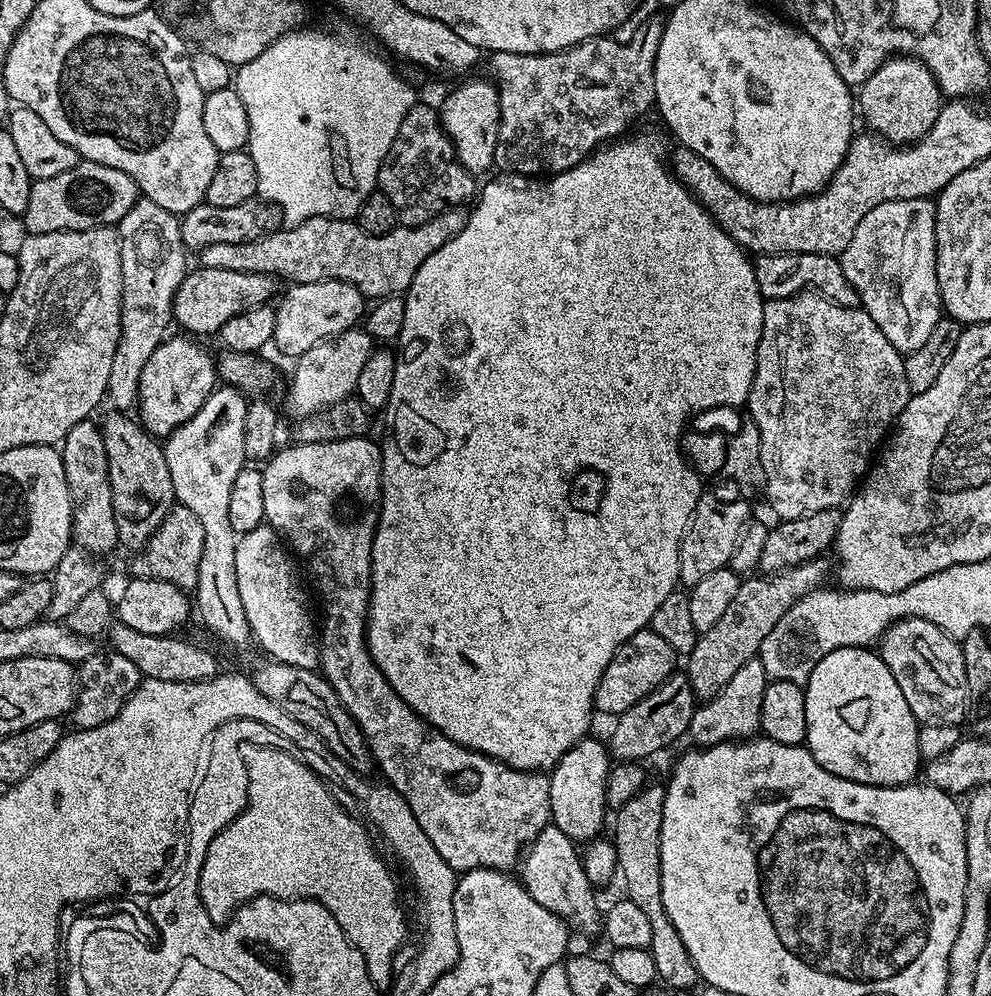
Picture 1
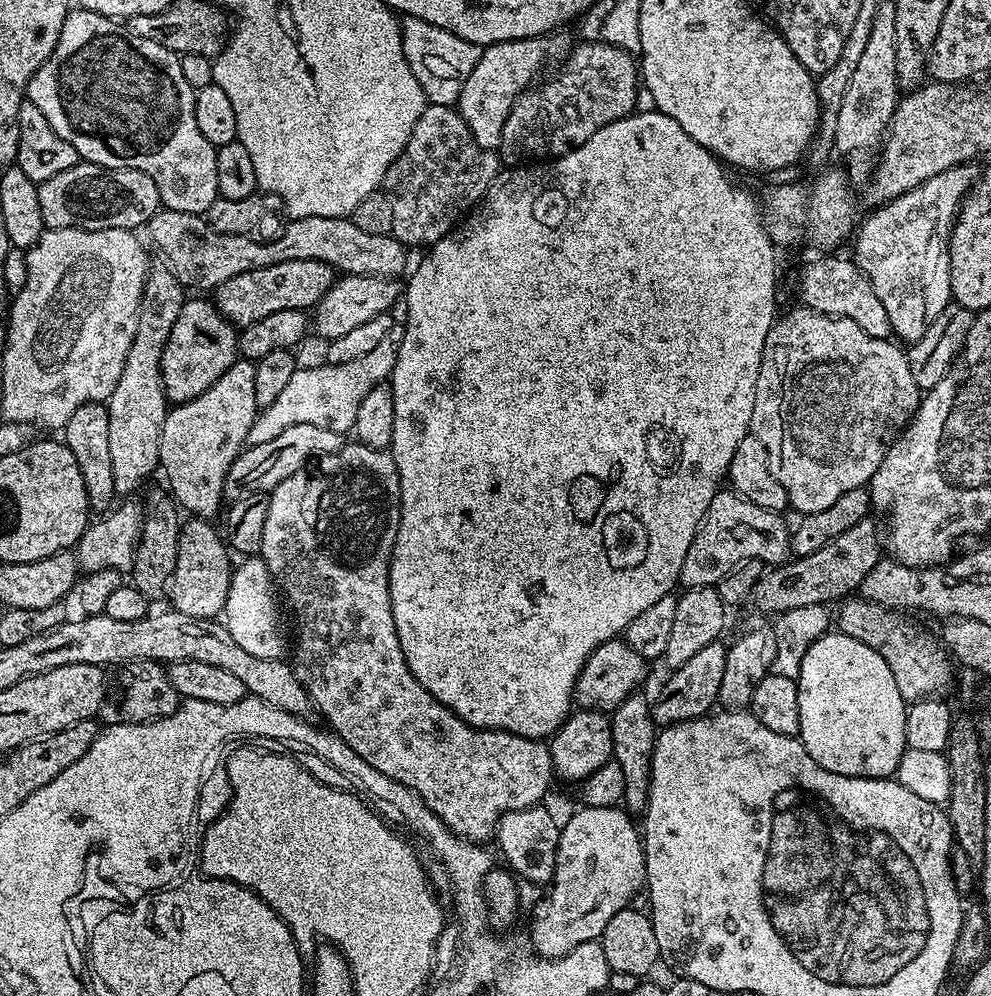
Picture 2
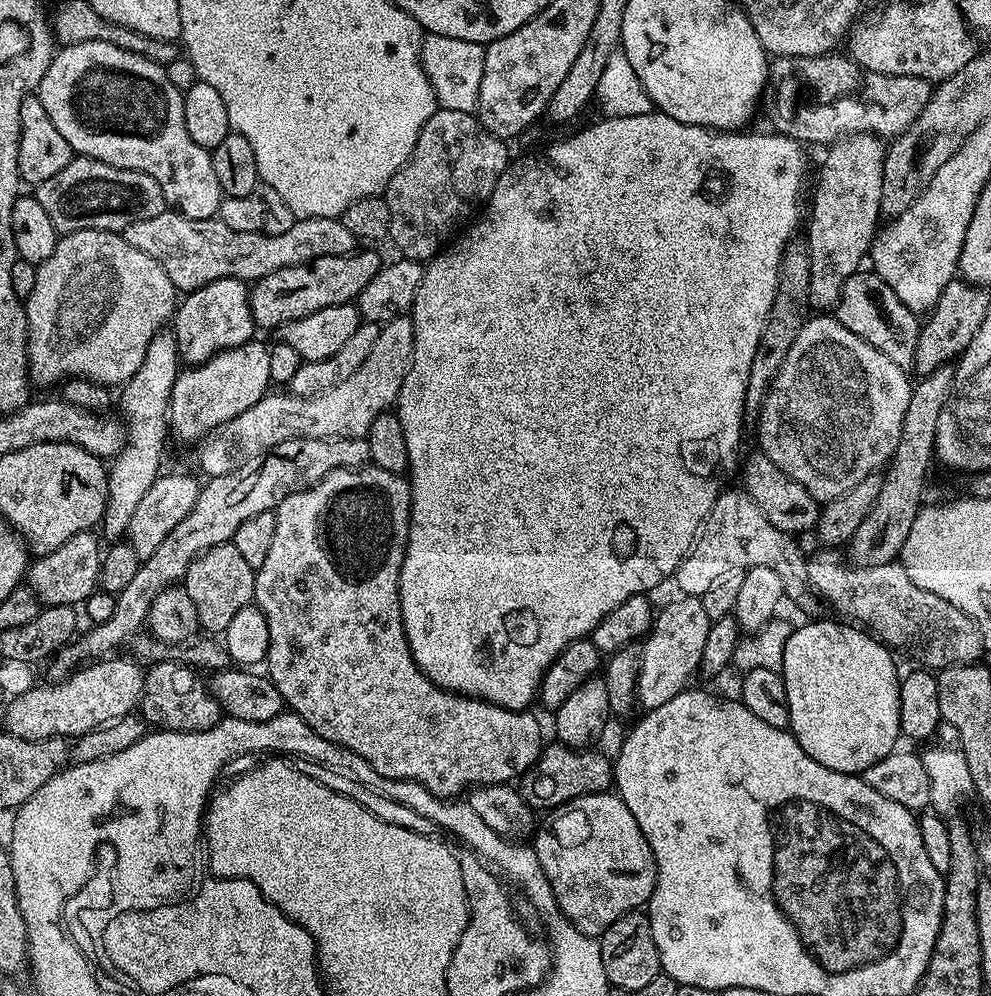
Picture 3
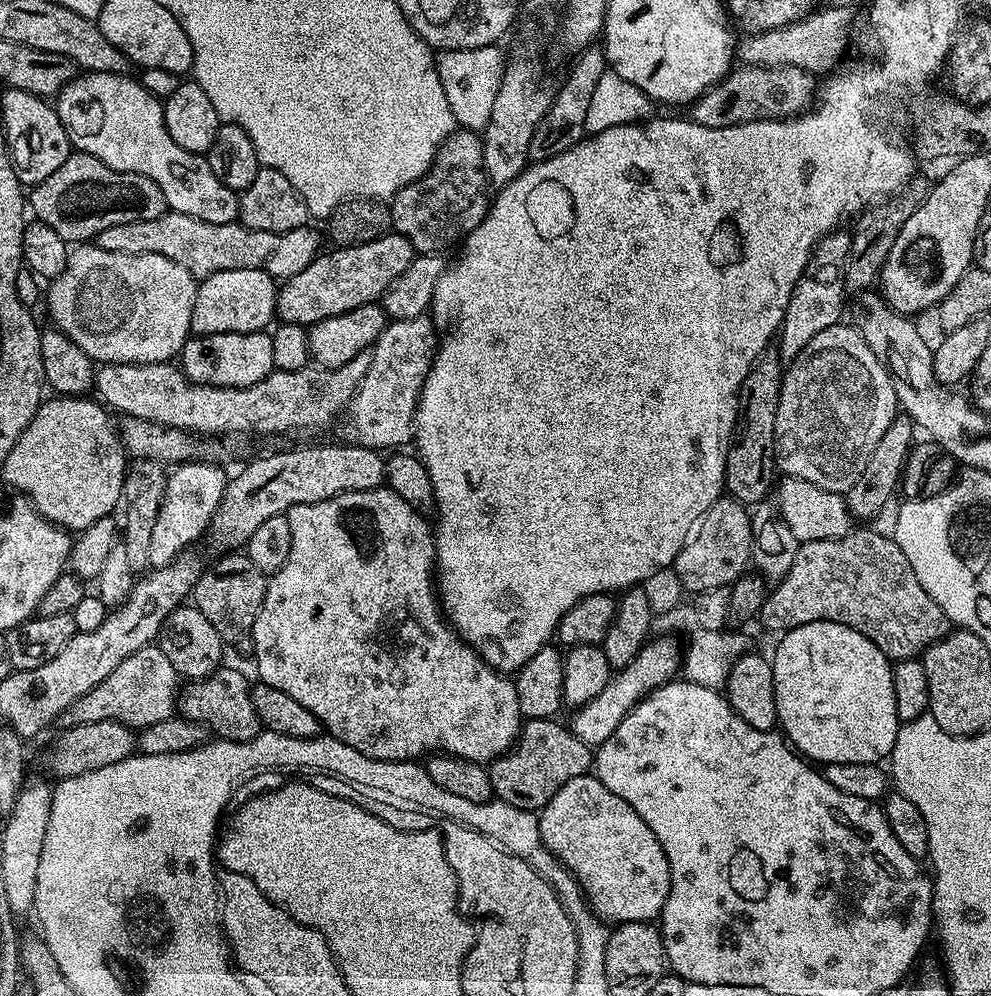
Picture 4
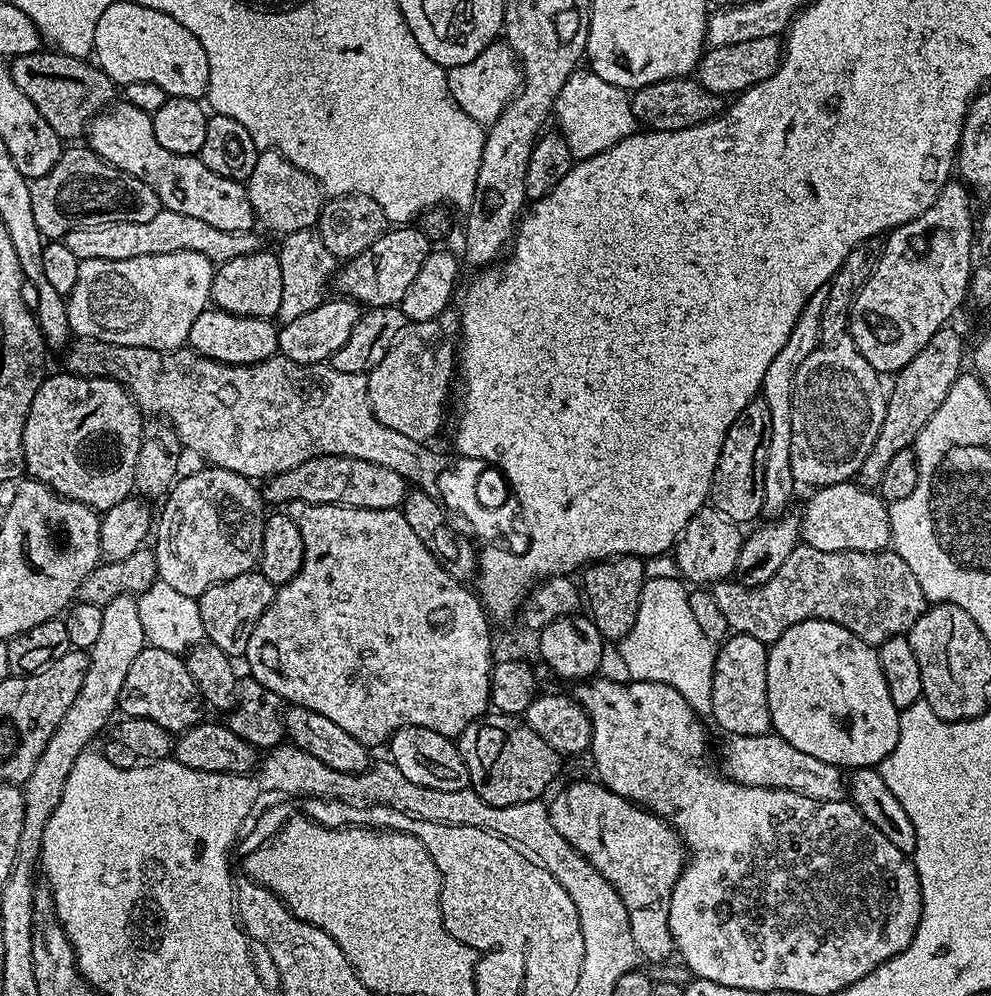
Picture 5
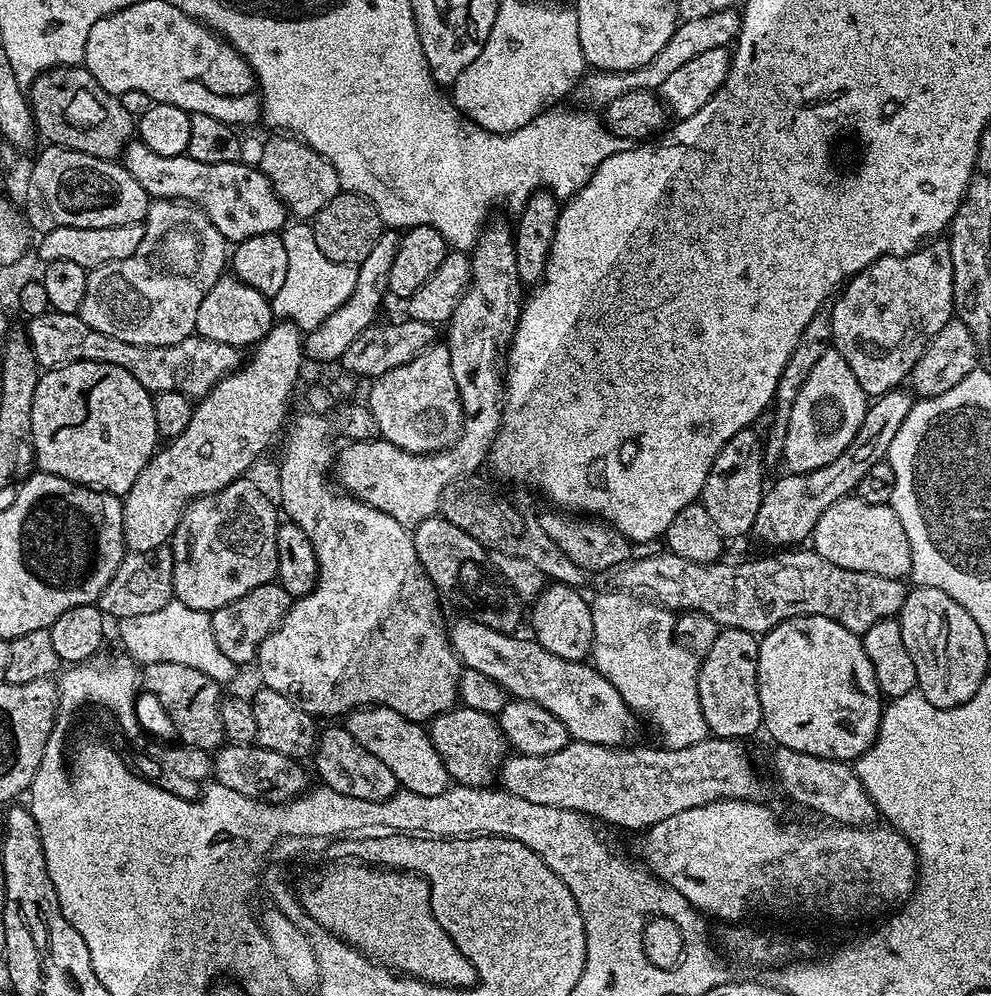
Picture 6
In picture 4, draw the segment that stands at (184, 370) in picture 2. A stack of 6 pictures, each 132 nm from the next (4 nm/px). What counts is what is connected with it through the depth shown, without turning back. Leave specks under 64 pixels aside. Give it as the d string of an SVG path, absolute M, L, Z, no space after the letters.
M260 268L258 270L222 270L203 277L197 283L194 308L190 314L192 332L198 336L209 336L231 332L250 334L265 331L277 319L277 287L277 281Z

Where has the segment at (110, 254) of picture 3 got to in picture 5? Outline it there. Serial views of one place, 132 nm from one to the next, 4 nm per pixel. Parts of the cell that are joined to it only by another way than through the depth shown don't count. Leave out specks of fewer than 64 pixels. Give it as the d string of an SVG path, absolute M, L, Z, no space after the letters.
M190 250L125 260L82 260L78 266L78 282L74 282L74 290L66 298L71 331L86 340L114 342L118 346L146 346L163 352L183 348L188 343L194 318L209 307L213 271L211 260Z

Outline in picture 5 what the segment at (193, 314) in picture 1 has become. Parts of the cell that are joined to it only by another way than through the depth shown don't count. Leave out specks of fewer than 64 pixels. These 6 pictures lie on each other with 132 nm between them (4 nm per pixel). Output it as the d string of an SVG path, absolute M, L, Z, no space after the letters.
M396 226L384 232L370 250L358 254L353 260L343 261L342 267L335 273L334 288L341 297L356 301L361 306L368 308L395 308L406 298L406 290L414 282L418 270L422 270L422 262L426 262L430 251L430 238L424 233L424 229L419 226Z

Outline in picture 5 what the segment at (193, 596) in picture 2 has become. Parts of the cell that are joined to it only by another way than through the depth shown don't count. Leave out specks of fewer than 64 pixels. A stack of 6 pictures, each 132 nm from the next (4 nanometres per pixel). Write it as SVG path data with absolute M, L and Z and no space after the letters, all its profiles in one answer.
M258 570L238 574L238 578L230 578L210 586L210 590L198 597L205 637L229 658L243 657L250 642L250 634L254 634L258 618L262 618L262 614L276 597L276 590L277 585L271 584Z

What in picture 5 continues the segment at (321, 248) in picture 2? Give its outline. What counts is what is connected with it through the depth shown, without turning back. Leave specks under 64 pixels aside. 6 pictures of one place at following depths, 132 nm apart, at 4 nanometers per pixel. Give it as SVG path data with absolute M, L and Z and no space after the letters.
M161 210L150 218L150 222L102 222L102 226L78 226L78 230L70 230L62 238L62 243L74 258L89 260L125 260L126 258L142 258L154 254L170 254L190 250L211 260L219 266L230 262L230 258L242 258L246 254L261 251L262 244L255 231L231 232L218 230L202 218L186 218L186 214L178 214Z

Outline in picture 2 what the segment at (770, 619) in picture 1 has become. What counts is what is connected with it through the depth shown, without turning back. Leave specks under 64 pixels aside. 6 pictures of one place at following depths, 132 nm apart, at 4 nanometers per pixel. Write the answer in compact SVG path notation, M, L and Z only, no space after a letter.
M869 518L850 526L850 530L838 534L838 538L826 542L826 546L822 546L822 550L814 550L814 554L796 556L771 570L765 571L762 579L754 586L750 604L753 604L760 612L779 614L798 610L798 606L814 606L815 604L828 606L831 605L831 600L840 602L851 597L859 589L866 574L870 574L870 570L874 570L874 566L882 559L882 528L881 525L879 528L874 520Z

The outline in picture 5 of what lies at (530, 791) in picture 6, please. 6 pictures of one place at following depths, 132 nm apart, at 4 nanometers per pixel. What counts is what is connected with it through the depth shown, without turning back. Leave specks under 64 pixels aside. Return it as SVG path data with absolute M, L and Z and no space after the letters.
M778 735L734 736L725 741L722 772L734 782L763 788L785 788L822 802L838 802L848 796L846 776L841 768L790 746L790 742Z

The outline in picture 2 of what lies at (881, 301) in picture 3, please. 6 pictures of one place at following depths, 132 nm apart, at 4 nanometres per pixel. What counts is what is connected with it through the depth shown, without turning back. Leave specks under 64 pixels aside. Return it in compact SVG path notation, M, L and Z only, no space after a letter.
M824 254L821 260L812 260L800 272L800 300L803 307L811 308L827 316L841 316L850 322L858 322L870 338L889 339L893 335L890 317L886 315L886 306L874 294L874 286L862 274L855 259L843 260L840 254Z

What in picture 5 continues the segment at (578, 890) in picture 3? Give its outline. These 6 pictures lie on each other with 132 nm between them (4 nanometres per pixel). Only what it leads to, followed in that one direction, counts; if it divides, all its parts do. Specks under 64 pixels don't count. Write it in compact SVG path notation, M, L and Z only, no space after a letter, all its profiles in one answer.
M580 780L550 800L550 822L622 898L637 953L652 964L660 964L676 952L670 934L670 894L686 863L684 842L667 820L592 780Z

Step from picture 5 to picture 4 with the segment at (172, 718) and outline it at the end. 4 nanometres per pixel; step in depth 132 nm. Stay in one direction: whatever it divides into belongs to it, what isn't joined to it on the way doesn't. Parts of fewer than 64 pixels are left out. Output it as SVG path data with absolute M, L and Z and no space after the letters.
M149 646L130 654L94 690L78 698L58 717L64 726L85 724L86 722L106 722L113 720L125 724L127 728L139 730L170 718L178 708L178 677L174 666L162 654L159 646Z

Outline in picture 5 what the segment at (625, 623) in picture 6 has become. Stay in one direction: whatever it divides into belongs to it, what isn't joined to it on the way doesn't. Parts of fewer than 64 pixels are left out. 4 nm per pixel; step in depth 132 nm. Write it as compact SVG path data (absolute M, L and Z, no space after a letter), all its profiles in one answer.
M672 576L645 579L642 598L638 602L638 618L630 634L618 644L620 660L631 679L674 686L693 711L704 714L710 708L708 695L712 689L717 645L698 630L698 621L690 610L685 581Z

